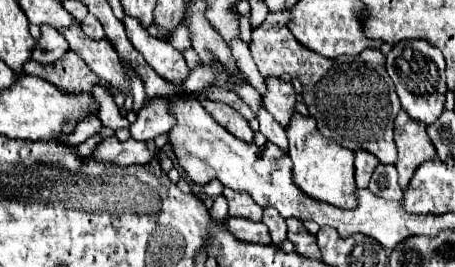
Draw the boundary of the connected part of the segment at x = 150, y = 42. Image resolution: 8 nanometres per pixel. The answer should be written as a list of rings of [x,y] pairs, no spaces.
[[[123,17],[123,25],[129,33],[129,39],[133,47],[145,57],[145,61],[151,65],[151,69],[161,75],[163,79],[169,79],[177,85],[183,83],[183,79],[189,75],[189,67],[183,59],[183,55],[169,45],[169,41],[163,41],[159,37],[151,37],[147,29],[137,21],[137,17]]]

